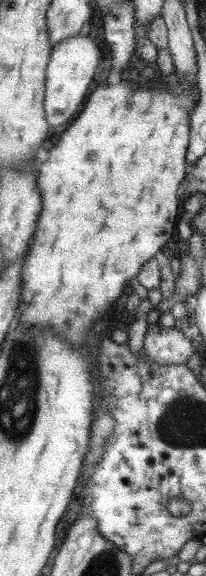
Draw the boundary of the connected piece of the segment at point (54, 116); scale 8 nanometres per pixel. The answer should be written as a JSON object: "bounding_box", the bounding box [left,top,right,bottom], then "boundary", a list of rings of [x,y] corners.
{"bounding_box":[43,33,100,126],"boundary":[[[85,33],[72,35],[68,39],[56,41],[56,45],[52,45],[46,66],[43,99],[48,126],[62,125],[66,121],[72,120],[72,117],[80,111],[80,107],[86,99],[86,93],[88,93],[88,85],[90,85],[94,70],[100,61],[99,53],[98,46]]]}

